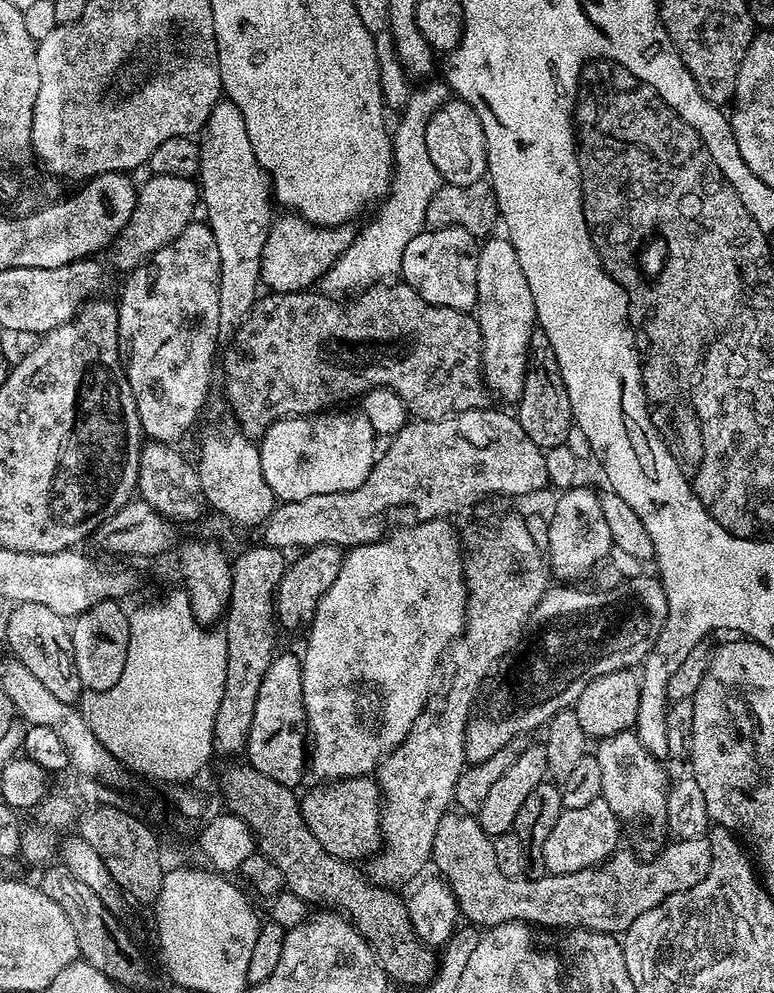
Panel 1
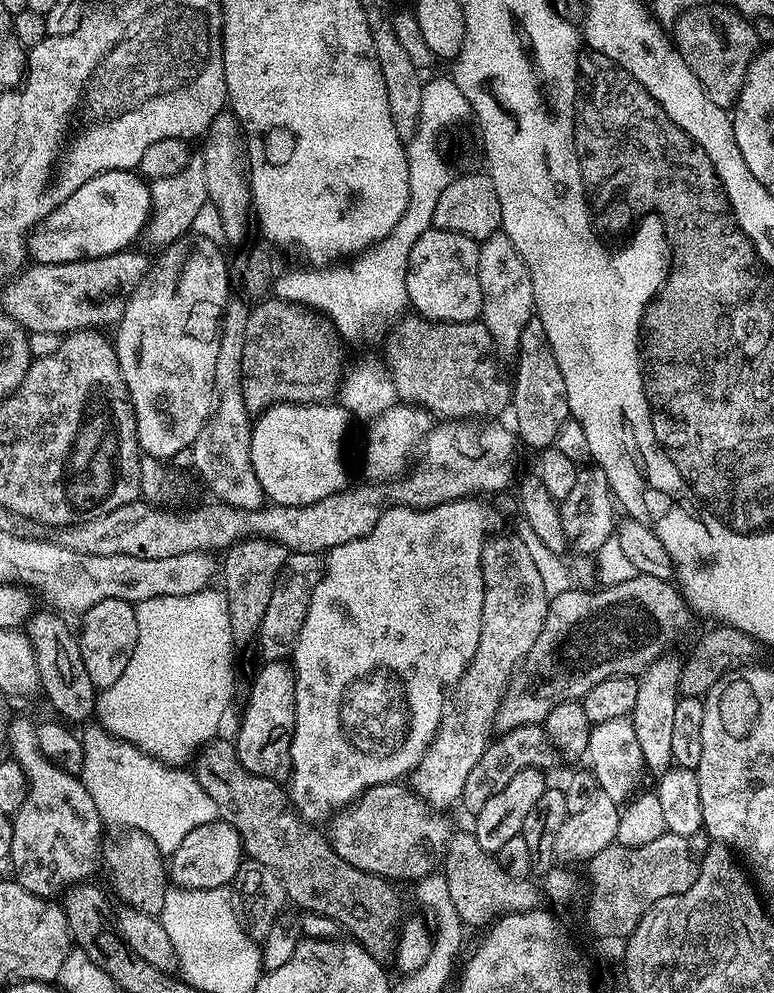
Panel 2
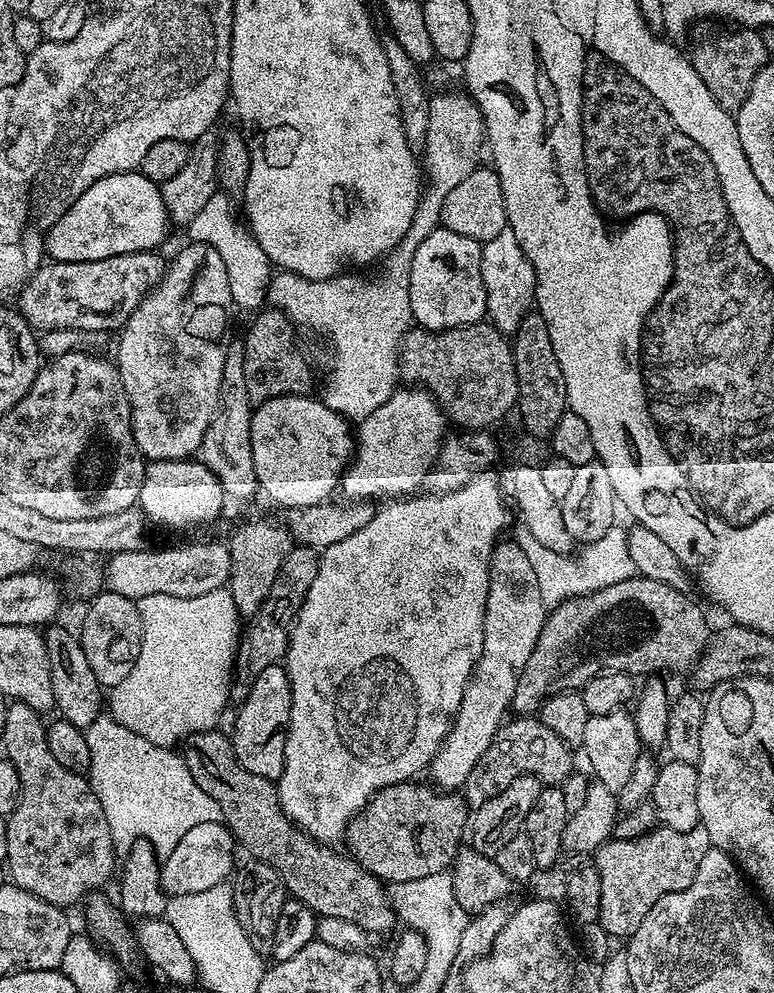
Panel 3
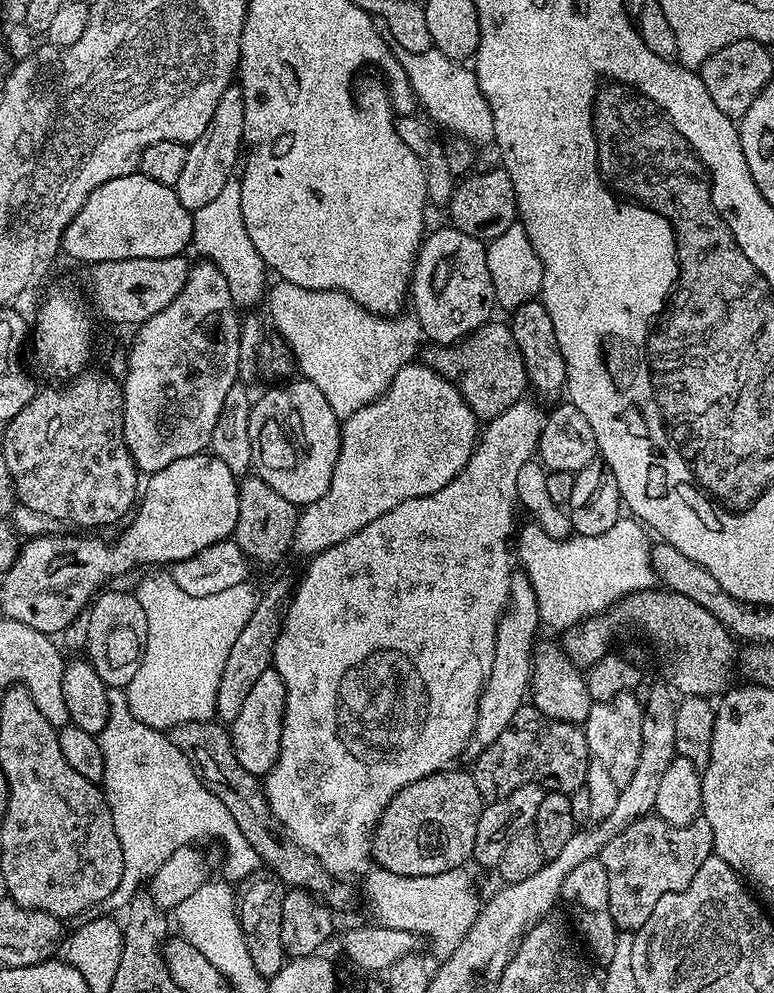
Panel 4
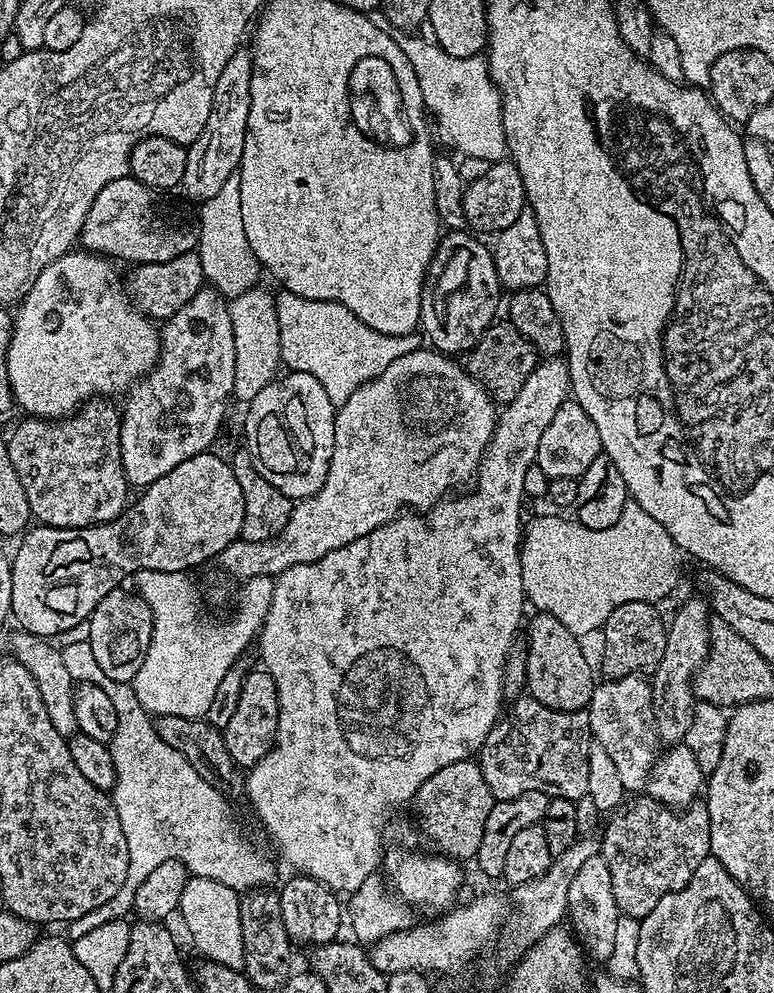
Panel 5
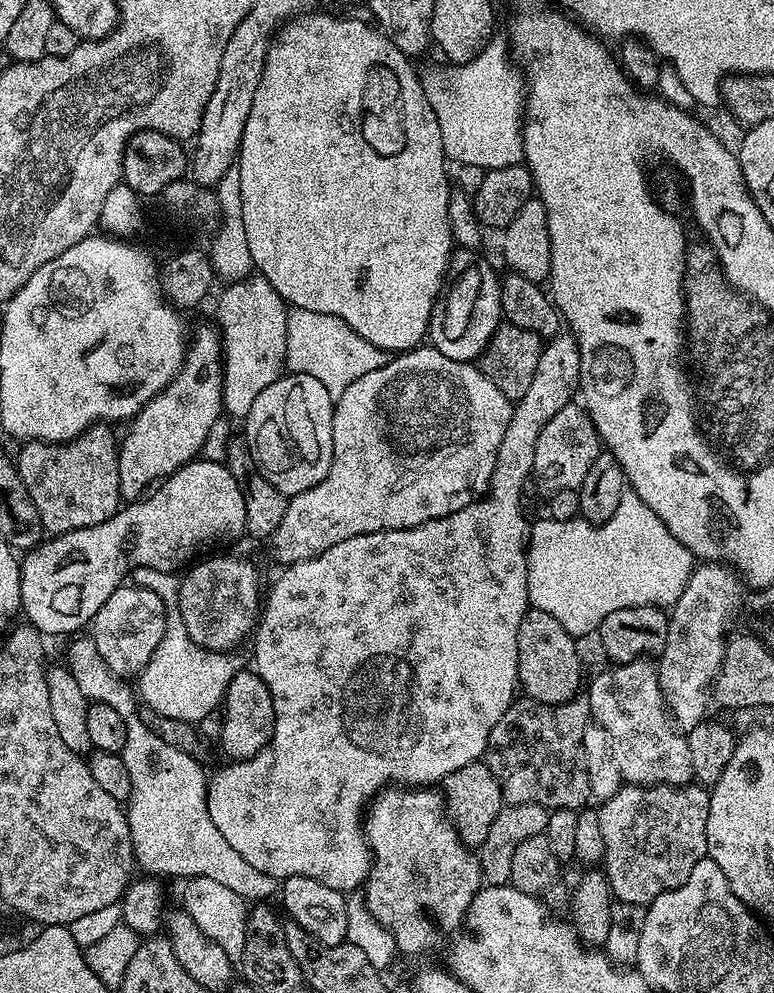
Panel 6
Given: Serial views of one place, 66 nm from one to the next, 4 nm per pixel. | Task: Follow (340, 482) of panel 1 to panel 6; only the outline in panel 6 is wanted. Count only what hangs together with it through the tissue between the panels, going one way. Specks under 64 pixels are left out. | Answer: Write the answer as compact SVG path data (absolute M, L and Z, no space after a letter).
M310 374L281 375L258 398L243 417L246 437L256 468L284 496L297 496L326 478L332 465L332 410L334 397Z

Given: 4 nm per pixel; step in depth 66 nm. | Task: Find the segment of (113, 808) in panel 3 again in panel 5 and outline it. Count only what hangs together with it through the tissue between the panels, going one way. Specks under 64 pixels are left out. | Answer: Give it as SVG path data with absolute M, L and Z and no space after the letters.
M80 638L80 640L72 640L65 647L59 649L63 665L66 666L67 673L71 674L73 679L80 684L93 684L98 686L106 692L109 696L111 704L114 705L114 710L118 713L118 730L114 730L114 738L108 744L110 750L110 758L114 758L114 774L116 775L116 784L110 793L112 804L118 810L118 822L122 822L122 834L126 834L126 850L130 850L130 866L126 866L126 882L122 886L122 890L118 890L118 894L114 894L114 898L110 898L110 902L105 902L104 905L96 907L95 910L90 910L90 914L82 914L82 918L74 918L66 926L66 936L69 941L82 938L84 934L89 933L90 930L97 929L98 926L106 926L106 922L114 922L115 920L123 920L129 913L133 911L132 903L134 902L134 894L138 890L138 886L142 886L142 882L146 882L146 878L150 875L157 866L162 866L162 862L170 862L177 860L188 869L192 876L201 876L202 878L210 878L214 882L222 882L222 886L230 886L238 893L246 893L257 888L266 888L277 883L276 868L268 860L263 860L242 837L236 833L236 828L232 825L232 820L228 817L228 804L225 793L219 792L214 786L210 786L210 782L206 782L202 778L202 774L198 774L198 770L194 770L194 766L190 766L190 762L186 762L186 758L182 758L182 754L178 754L178 750L174 750L174 746L166 746L166 742L162 742L162 738L158 738L156 733L156 725L153 717L142 706L142 702L138 702L138 694L135 687L131 683L123 684L117 680L106 678L106 674L102 674L102 666L98 666L98 658L94 658L94 650L90 646L87 638Z

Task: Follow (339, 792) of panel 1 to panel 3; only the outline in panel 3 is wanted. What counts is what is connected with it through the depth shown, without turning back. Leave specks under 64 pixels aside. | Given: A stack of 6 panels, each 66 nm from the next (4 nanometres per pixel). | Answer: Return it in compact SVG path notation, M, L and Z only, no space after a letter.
M420 782L386 786L368 801L364 811L346 829L351 859L389 885L448 872L470 824L470 809L463 795L416 783Z

